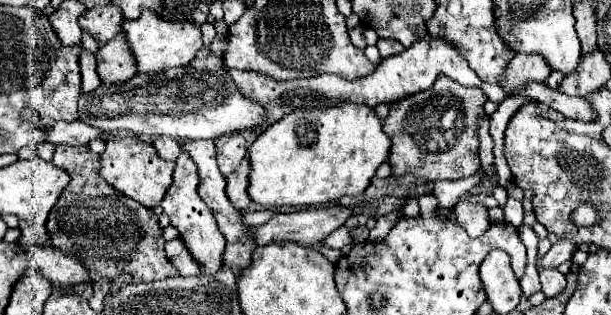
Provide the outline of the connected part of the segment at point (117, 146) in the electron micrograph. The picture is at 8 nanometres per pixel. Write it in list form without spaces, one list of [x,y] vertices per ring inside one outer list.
[[[133,137],[107,139],[107,149],[101,155],[99,175],[109,185],[113,185],[117,191],[121,191],[123,195],[139,201],[145,207],[155,207],[161,203],[167,187],[171,185],[173,167],[175,167],[175,163],[167,163],[161,157],[157,157],[157,151],[149,143],[137,141]]]

